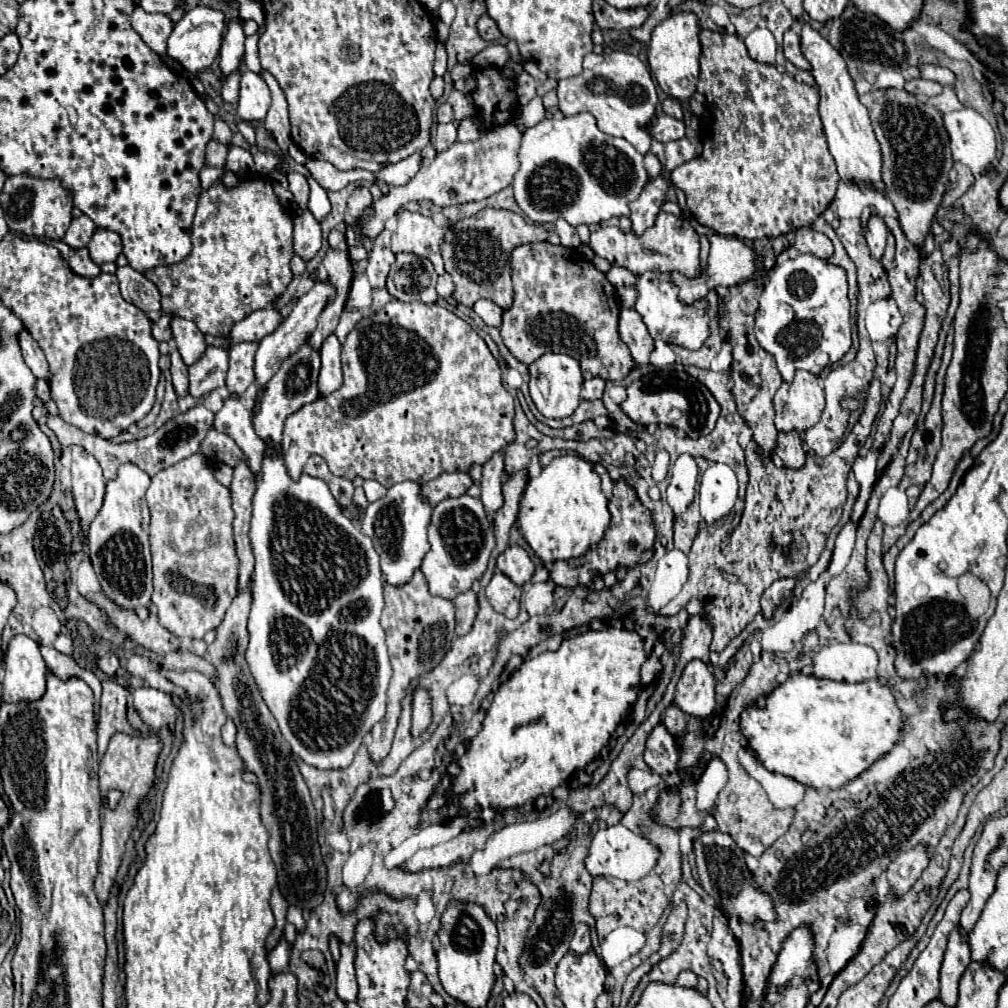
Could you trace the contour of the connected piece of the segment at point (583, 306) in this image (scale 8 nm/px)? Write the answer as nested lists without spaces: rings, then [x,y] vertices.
[[[549,242],[523,244],[511,254],[511,278],[515,300],[509,310],[503,314],[501,338],[509,352],[521,360],[523,364],[535,362],[545,352],[563,352],[579,360],[583,378],[603,378],[603,380],[623,380],[633,368],[633,358],[629,348],[621,342],[617,332],[619,304],[615,298],[615,288],[609,284],[603,272],[599,272],[589,260],[585,260],[579,252],[569,250],[565,246],[553,246]]]

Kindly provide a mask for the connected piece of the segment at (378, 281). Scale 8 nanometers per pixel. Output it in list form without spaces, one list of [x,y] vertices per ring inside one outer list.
[[[383,230],[375,240],[373,240],[373,250],[369,252],[369,264],[367,264],[367,278],[373,288],[385,288],[387,272],[391,262],[395,260],[395,254],[389,248],[389,230]]]

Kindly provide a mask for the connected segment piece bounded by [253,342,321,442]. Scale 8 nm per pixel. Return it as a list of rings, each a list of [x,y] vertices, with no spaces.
[[[305,342],[295,354],[291,354],[281,364],[277,374],[269,380],[269,384],[265,388],[259,412],[253,416],[253,428],[259,438],[263,438],[263,440],[271,438],[273,442],[281,442],[283,422],[285,422],[287,414],[299,410],[303,404],[313,402],[319,396],[319,390],[317,390],[319,370],[321,370],[321,354],[313,346],[309,346],[309,342]]]

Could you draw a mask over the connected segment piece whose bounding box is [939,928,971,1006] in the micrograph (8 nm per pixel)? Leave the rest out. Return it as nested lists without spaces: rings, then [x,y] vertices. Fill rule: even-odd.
[[[955,928],[949,934],[947,950],[945,950],[943,964],[941,964],[939,998],[941,998],[941,1002],[945,1002],[945,1006],[955,1006],[957,1004],[957,984],[959,984],[961,974],[967,970],[969,962],[971,962],[971,958],[969,958],[967,936],[963,938],[959,934],[959,930]]]

